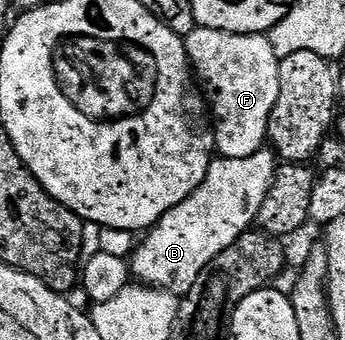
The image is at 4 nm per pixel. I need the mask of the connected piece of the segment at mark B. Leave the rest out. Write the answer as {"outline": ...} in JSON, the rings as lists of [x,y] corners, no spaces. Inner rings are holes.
{"outline":[[[265,147],[254,155],[246,155],[246,159],[230,159],[229,157],[217,156],[206,171],[206,179],[194,192],[178,207],[166,211],[158,224],[147,230],[145,239],[137,244],[135,253],[130,258],[130,273],[141,285],[147,285],[154,289],[165,289],[168,293],[183,295],[198,283],[198,275],[226,247],[230,247],[243,233],[249,232],[257,224],[260,216],[262,203],[272,190],[272,184],[276,181],[276,170],[278,168],[278,157],[271,148]]]}

